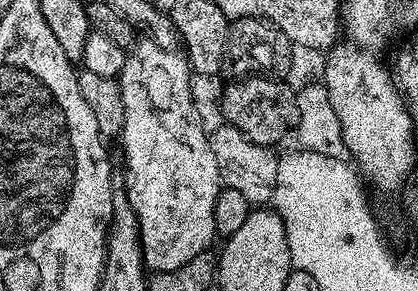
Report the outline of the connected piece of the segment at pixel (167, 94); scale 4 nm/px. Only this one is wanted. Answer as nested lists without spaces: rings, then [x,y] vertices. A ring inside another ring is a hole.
[[[148,37],[134,42],[131,50],[126,54],[125,64],[119,76],[121,84],[121,96],[123,97],[123,113],[125,114],[125,124],[119,136],[121,147],[125,150],[125,184],[123,190],[125,196],[129,199],[129,207],[137,214],[137,220],[141,226],[141,252],[145,258],[146,268],[150,272],[170,271],[171,269],[179,269],[179,265],[187,265],[187,261],[191,261],[191,257],[199,257],[199,253],[209,251],[212,248],[213,239],[217,235],[215,229],[215,201],[219,197],[222,189],[221,174],[219,173],[219,165],[215,165],[215,153],[209,144],[209,135],[207,127],[201,124],[201,115],[197,112],[197,107],[193,104],[193,87],[189,84],[189,75],[191,76],[191,68],[189,60],[185,58],[180,50],[161,47]]]

